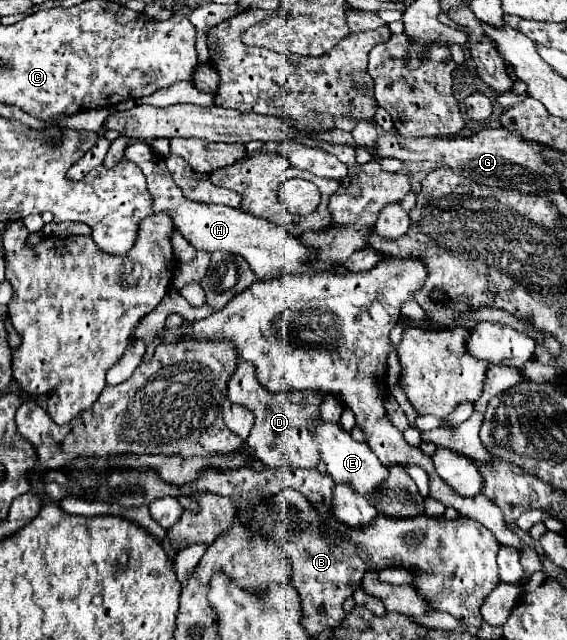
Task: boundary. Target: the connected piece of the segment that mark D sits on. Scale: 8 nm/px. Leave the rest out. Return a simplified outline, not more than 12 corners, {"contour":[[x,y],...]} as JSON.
{"contour":[[240,361],[228,399],[256,421],[247,445],[268,467],[316,467],[310,421],[324,391],[264,389]]}

